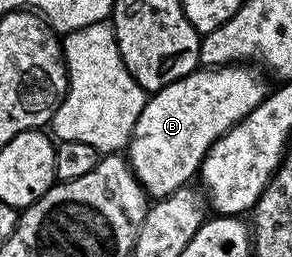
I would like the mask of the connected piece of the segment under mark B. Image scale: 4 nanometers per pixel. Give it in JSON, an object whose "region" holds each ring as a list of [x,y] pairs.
{"region":[[[242,63],[221,67],[199,67],[186,77],[168,83],[168,87],[151,92],[146,97],[146,105],[135,121],[130,133],[128,160],[130,170],[142,184],[151,198],[172,195],[172,191],[187,188],[201,170],[207,151],[214,146],[218,137],[223,137],[233,125],[239,125],[252,110],[266,97],[268,86],[258,78],[259,70]]]}

